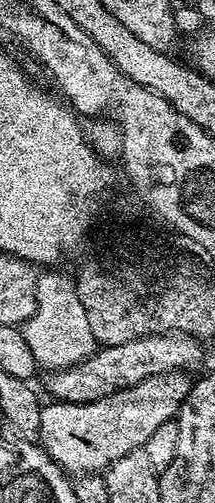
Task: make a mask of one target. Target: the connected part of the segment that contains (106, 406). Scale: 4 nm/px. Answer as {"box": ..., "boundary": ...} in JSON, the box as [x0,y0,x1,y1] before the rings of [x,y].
{"box":[38,372,193,475],"boundary":[[[190,372],[158,373],[133,387],[122,389],[119,393],[109,395],[105,399],[97,399],[93,403],[52,400],[51,405],[49,403],[43,405],[38,440],[51,459],[56,461],[63,468],[63,472],[68,475],[106,471],[117,459],[129,455],[129,451],[142,449],[149,435],[153,435],[153,431],[161,427],[161,423],[178,418],[181,403],[189,395],[193,384],[193,377],[187,373]]]}

